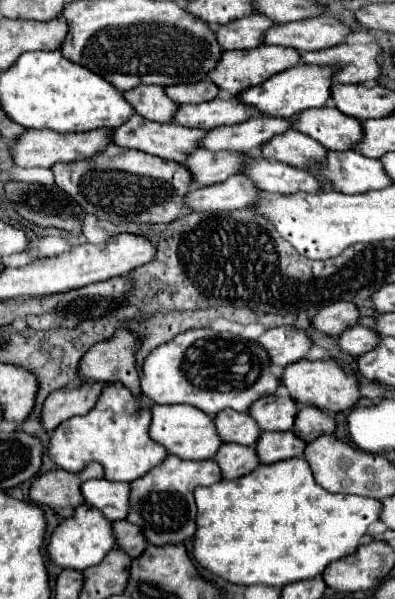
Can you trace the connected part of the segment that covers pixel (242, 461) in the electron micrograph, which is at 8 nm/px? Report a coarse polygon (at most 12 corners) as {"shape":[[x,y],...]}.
{"shape":[[223,443],[215,455],[225,479],[259,465],[255,447]]}

